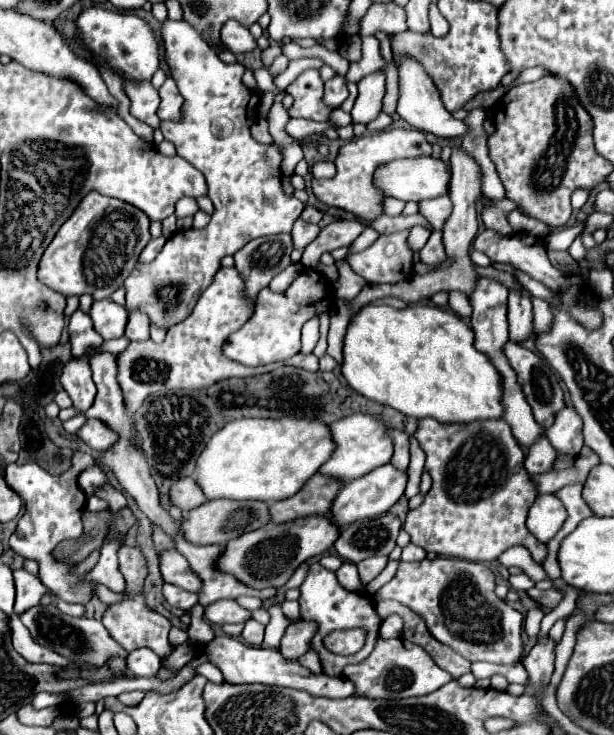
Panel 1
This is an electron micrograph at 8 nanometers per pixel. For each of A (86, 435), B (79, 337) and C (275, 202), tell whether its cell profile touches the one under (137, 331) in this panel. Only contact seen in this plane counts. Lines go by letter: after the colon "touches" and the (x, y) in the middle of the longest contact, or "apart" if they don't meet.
A: apart
B: apart
C: touches (142, 313)

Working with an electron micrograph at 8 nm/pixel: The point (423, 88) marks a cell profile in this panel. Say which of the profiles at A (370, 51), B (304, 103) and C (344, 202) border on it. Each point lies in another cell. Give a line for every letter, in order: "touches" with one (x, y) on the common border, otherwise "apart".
A: touches (399, 88)
B: apart
C: touches (418, 129)

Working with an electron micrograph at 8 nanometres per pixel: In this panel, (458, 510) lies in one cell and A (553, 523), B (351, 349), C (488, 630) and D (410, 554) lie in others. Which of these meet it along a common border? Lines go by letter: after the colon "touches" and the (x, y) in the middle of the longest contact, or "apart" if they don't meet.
A: touches (527, 527)
B: touches (459, 422)
C: touches (462, 559)
D: touches (419, 546)

